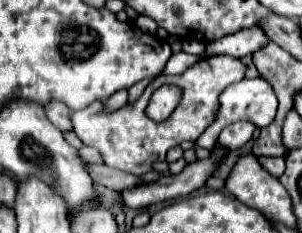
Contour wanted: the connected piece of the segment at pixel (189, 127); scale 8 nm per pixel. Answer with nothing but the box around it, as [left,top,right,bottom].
[72,55,246,175]

